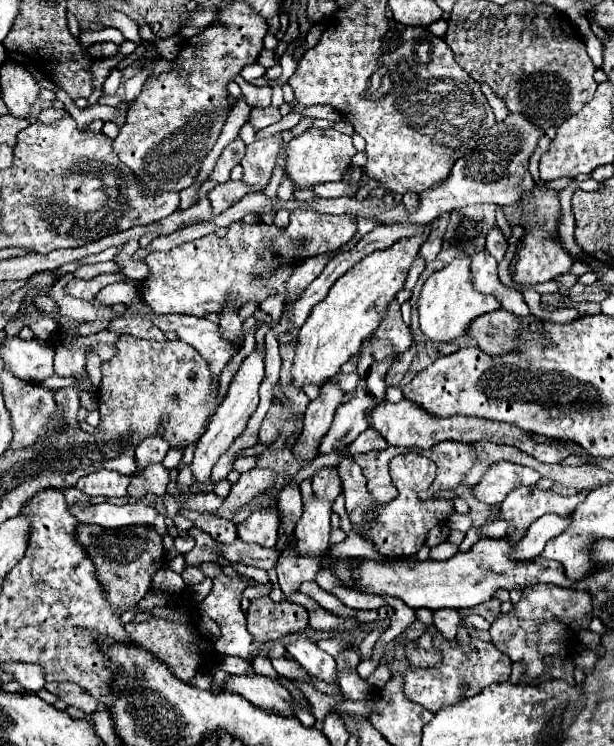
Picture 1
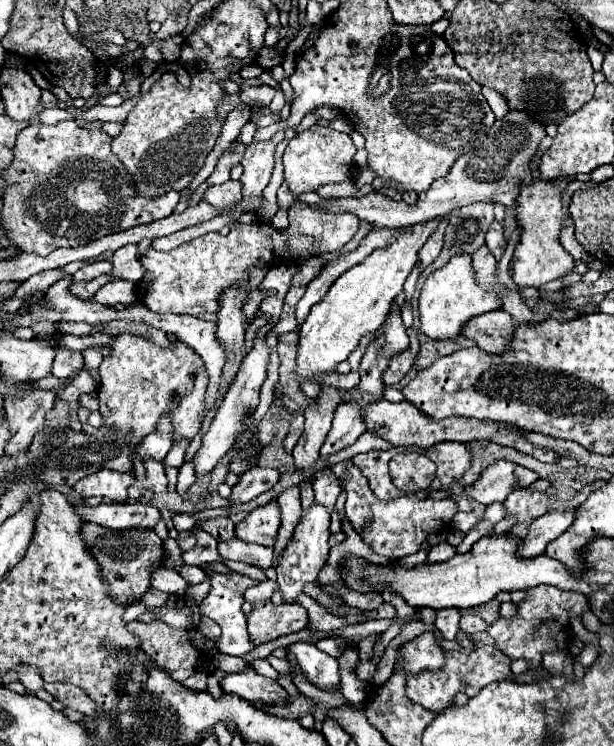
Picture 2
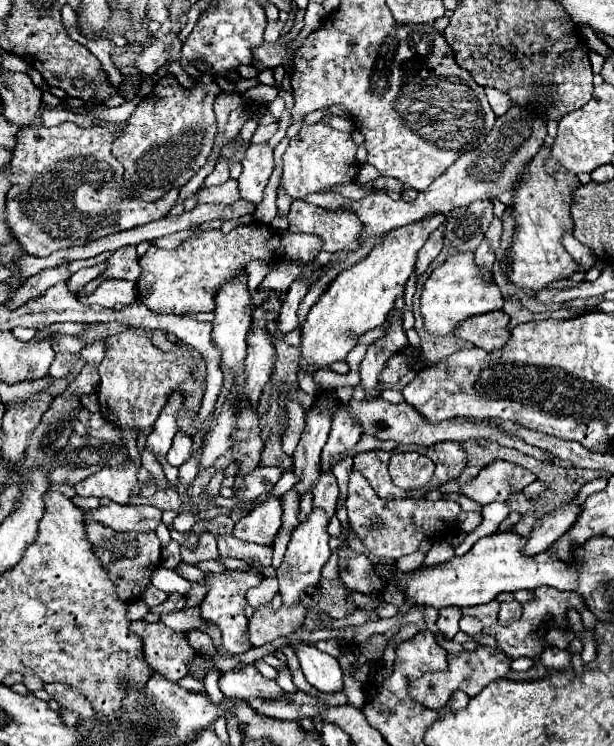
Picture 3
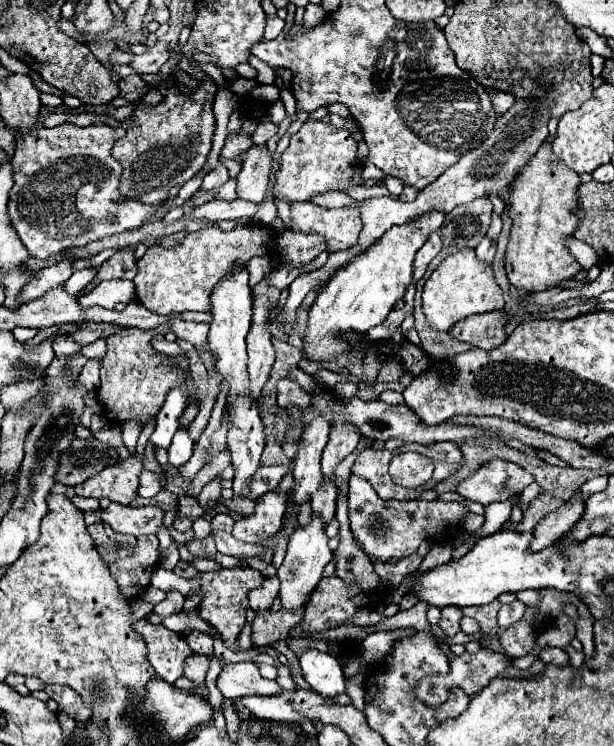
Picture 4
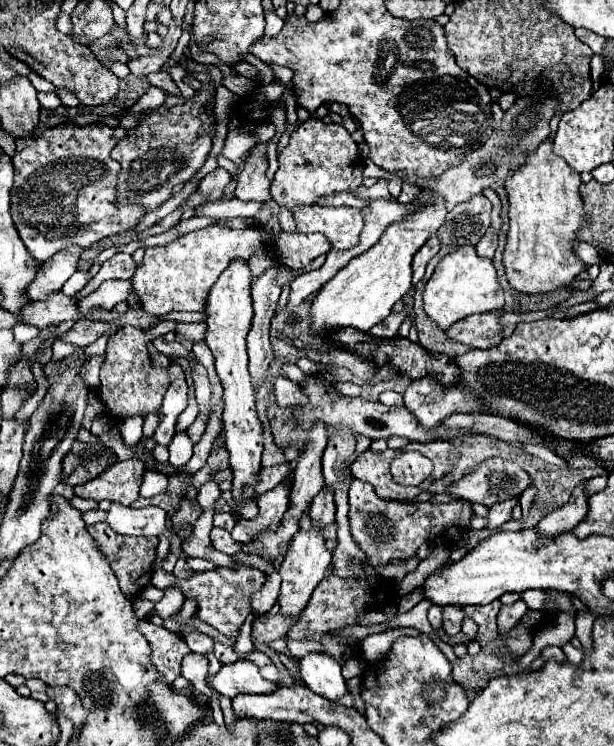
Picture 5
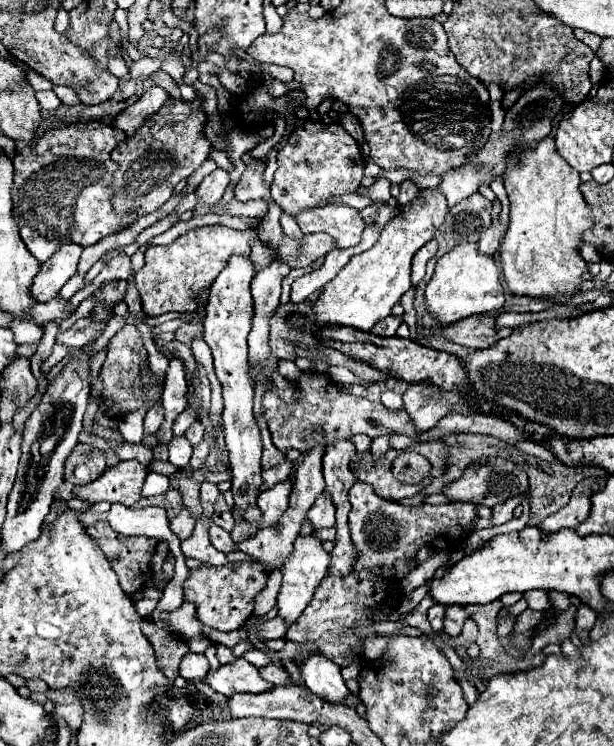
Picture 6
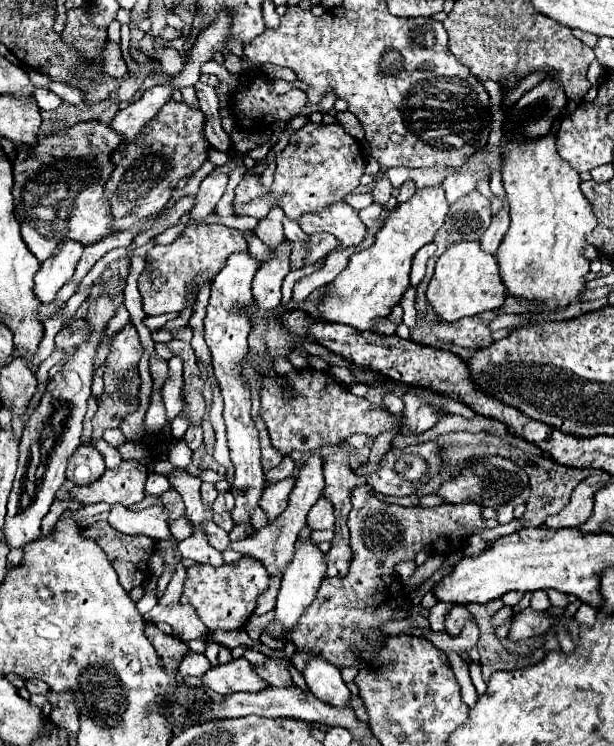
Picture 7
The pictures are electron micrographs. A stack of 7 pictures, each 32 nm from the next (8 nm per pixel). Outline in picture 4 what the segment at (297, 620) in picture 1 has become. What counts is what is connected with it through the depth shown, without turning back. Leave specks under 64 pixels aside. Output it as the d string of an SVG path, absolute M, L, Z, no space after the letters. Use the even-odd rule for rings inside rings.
M270 608L258 610L252 620L252 638L258 646L268 646L280 638L288 638L288 634L302 622L304 608L272 612Z

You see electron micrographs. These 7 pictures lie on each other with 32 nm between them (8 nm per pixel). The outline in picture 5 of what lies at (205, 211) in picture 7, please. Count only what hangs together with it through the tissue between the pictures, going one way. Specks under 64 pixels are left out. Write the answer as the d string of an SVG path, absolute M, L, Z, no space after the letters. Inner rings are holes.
M216 168L212 170L210 174L206 174L200 182L200 188L198 192L202 192L204 196L208 196L208 200L218 200L222 196L222 188L230 182L230 174L224 170L224 168Z

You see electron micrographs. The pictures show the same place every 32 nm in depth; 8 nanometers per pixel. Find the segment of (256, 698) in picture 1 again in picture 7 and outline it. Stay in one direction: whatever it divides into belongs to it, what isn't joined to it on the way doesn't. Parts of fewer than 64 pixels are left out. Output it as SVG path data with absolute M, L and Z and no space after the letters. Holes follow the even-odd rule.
M238 658L228 664L210 668L202 678L184 678L186 686L206 686L218 694L234 694L234 692L260 692L268 688L264 680L256 674L256 668L246 660Z

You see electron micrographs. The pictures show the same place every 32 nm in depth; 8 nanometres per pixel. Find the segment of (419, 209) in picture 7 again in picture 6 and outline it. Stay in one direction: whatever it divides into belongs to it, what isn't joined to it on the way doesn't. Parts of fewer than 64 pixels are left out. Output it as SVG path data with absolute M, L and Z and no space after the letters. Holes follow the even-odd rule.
M436 188L424 190L424 204L416 204L420 194L410 202L412 208L384 228L380 240L366 252L354 256L334 280L330 280L320 292L318 300L312 306L314 326L350 326L356 330L370 330L376 322L384 320L392 306L412 288L410 282L410 262L412 256L434 238L434 232L444 224L448 206L444 196L436 192Z

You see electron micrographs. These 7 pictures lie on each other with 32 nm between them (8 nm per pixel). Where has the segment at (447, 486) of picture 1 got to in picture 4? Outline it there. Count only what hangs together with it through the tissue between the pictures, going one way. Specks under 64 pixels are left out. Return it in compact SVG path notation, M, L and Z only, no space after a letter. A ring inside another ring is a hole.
M436 442L436 444L430 444L430 446L414 444L414 446L406 446L406 448L422 452L424 456L428 456L434 462L436 468L434 468L432 480L427 483L429 488L436 486L438 482L442 482L450 476L454 476L458 472L460 462L462 462L462 452L454 442ZM368 448L358 454L352 472L366 478L376 494L383 500L415 500L420 498L424 491L424 485L415 489L405 489L396 485L388 474L388 462L392 458L390 450L374 450Z

